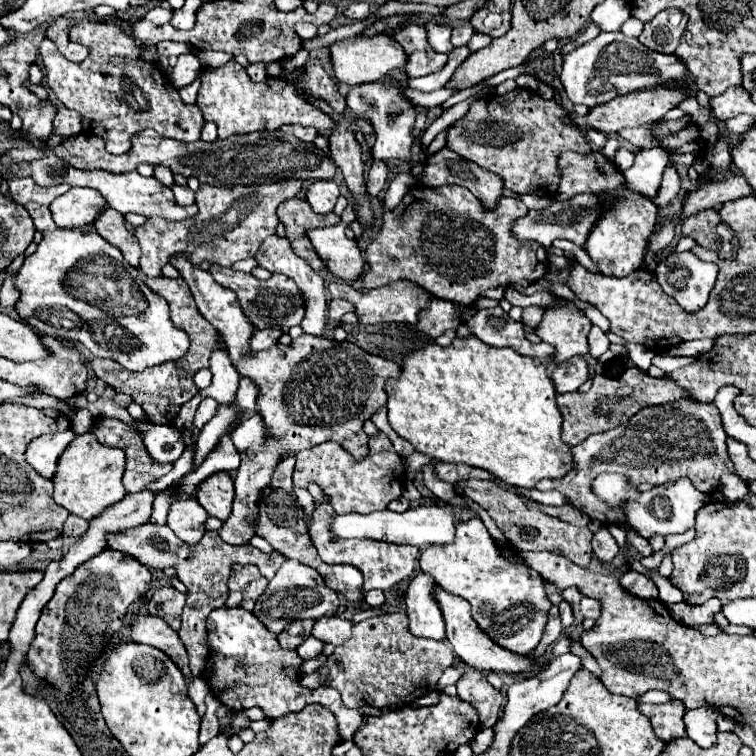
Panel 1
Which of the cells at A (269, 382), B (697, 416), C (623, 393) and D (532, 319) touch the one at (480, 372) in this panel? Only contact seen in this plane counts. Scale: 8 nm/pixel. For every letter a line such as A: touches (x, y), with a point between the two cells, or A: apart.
A: touches (387, 381)
B: touches (560, 476)
C: touches (561, 423)
D: apart

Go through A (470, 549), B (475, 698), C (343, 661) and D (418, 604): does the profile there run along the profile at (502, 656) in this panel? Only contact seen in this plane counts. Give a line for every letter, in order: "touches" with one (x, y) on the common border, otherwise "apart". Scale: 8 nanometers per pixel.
A: touches (477, 623)
B: touches (476, 669)
C: touches (451, 648)
D: touches (441, 612)

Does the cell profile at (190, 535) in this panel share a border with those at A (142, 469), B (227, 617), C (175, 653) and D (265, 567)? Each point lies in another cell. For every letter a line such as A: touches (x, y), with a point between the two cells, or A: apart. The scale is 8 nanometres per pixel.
A: apart
B: apart
C: apart
D: touches (183, 540)

